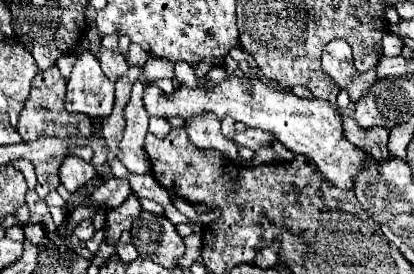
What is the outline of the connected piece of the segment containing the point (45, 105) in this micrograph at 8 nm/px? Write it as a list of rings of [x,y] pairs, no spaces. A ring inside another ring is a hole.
[[[52,66],[48,70],[40,70],[36,76],[34,76],[34,82],[32,82],[32,90],[30,90],[30,96],[26,100],[26,106],[22,110],[22,116],[20,116],[20,126],[18,126],[18,132],[22,136],[24,142],[28,140],[36,140],[40,136],[58,136],[58,138],[68,138],[68,136],[74,136],[78,134],[80,138],[88,140],[88,134],[90,134],[90,128],[88,128],[88,120],[84,120],[84,116],[74,116],[74,114],[68,114],[64,110],[64,88],[66,88],[66,80],[64,76],[60,74],[58,66]]]

